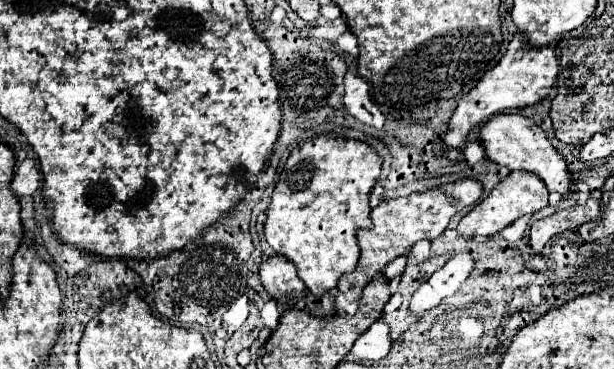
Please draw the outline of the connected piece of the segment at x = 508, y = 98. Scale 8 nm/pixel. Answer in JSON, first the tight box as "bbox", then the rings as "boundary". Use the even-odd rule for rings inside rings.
{"bbox":[443,35,559,147],"boundary":[[[515,35],[515,39],[509,43],[507,53],[503,59],[489,69],[477,85],[459,99],[457,109],[453,111],[449,119],[449,127],[443,137],[443,147],[461,147],[467,143],[467,135],[471,129],[479,123],[485,123],[493,115],[505,109],[519,109],[527,107],[533,103],[539,103],[549,95],[549,89],[553,87],[553,81],[559,73],[559,63],[555,57],[555,51],[551,47],[537,47],[537,49],[527,49],[525,47],[525,37]]]}

